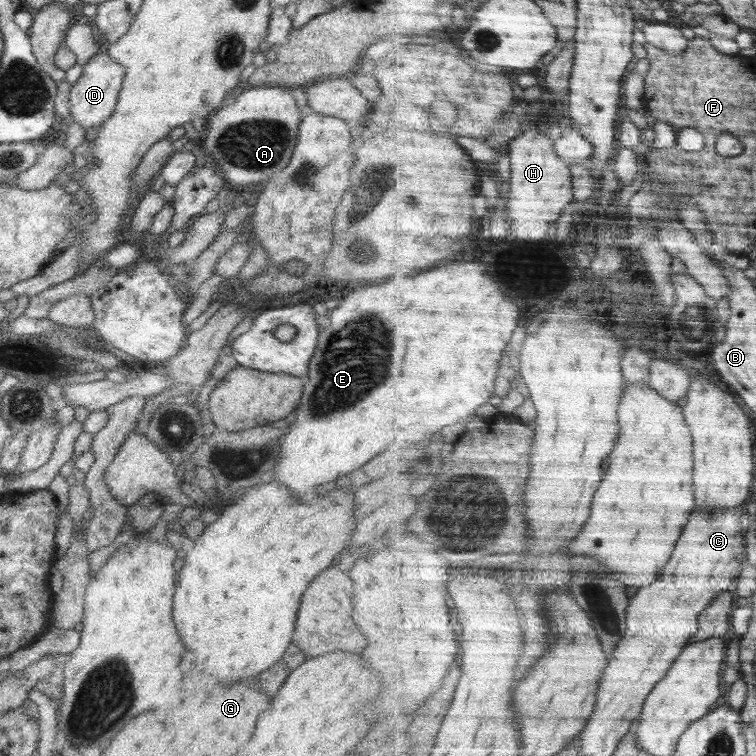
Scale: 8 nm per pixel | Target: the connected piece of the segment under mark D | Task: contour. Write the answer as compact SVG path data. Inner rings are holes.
M103 50L96 53L93 58L83 65L80 78L72 85L69 93L69 122L80 124L86 132L90 128L100 126L105 120L108 120L114 113L118 94L122 88L124 80L124 66L120 66L118 62L114 62L114 58L110 58Z

